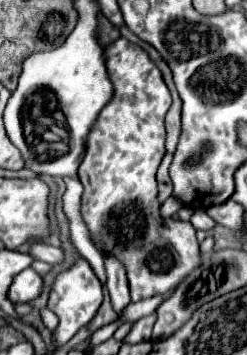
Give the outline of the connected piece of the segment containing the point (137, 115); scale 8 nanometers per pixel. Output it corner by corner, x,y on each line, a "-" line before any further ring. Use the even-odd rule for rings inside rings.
118,38
116,42
106,46
106,66
114,82
114,98
100,112
98,122
94,124
86,142
86,154
80,166
80,182
84,184
82,218
90,228
96,248
102,252
112,252
124,262
132,302
140,302
144,298
170,294
186,278
186,274
190,274
190,270
196,270
202,264
202,252
200,242
196,240
196,230
194,226
190,226
190,222
172,218
172,224
166,224
158,214
160,204
156,200
158,188
154,176
164,156
164,116
172,104
172,96
162,80
162,72
154,66
154,62
140,46
128,42
126,38

